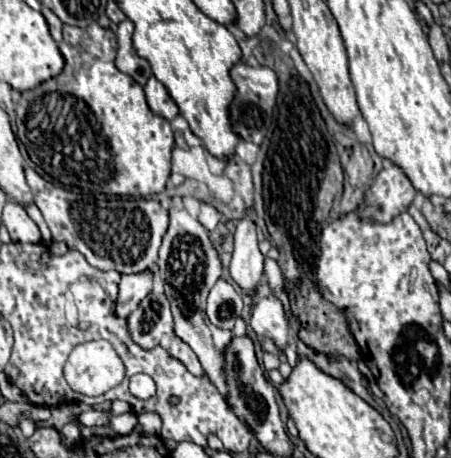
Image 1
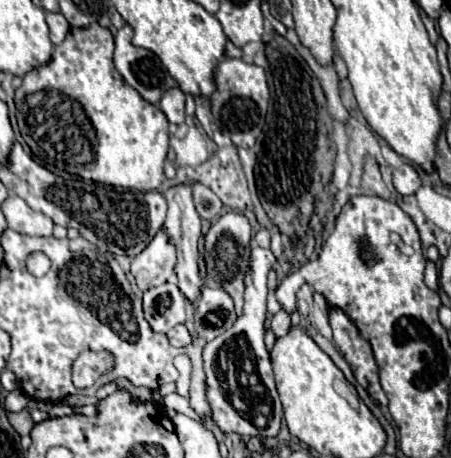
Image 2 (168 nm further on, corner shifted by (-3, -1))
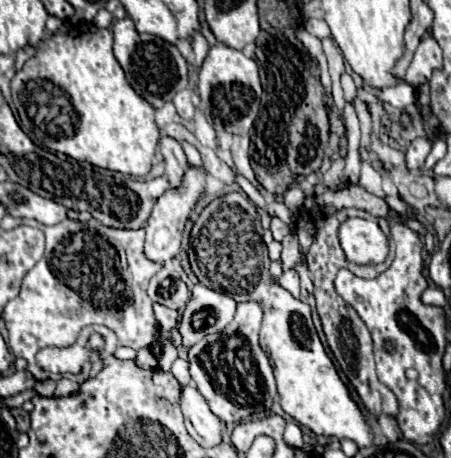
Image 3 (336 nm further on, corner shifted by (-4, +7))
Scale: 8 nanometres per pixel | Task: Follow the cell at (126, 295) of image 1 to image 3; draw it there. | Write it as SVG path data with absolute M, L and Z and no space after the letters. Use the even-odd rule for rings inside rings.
M188 168L188 172L184 174L184 184L178 190L168 190L166 194L162 194L152 210L152 216L146 224L146 242L144 242L144 254L148 256L148 260L158 262L158 264L168 264L172 258L176 258L176 254L180 252L180 240L182 240L182 232L188 220L188 214L198 198L198 194L204 190L206 186L206 174L204 170L194 170Z

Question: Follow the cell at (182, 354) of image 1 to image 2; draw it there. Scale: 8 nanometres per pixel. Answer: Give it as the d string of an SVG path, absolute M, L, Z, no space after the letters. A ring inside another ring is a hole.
M177 324L177 326L173 326L169 332L167 332L167 338L169 338L169 342L173 344L173 346L187 346L187 344L191 344L193 340L191 340L191 334L187 332L187 328L183 326L183 324Z

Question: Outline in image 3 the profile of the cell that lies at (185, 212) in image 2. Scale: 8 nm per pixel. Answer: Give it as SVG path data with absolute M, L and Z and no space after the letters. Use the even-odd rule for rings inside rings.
M162 134L162 138L160 138L160 148L164 154L164 162L166 162L166 178L172 188L180 188L182 180L184 180L184 168L188 166L186 154L184 154L182 146L166 134Z

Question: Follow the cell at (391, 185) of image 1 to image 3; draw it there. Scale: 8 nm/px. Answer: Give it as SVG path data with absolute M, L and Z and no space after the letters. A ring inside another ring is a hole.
M416 138L410 148L406 150L406 166L410 172L418 172L424 166L424 160L432 148L432 142L428 138Z

